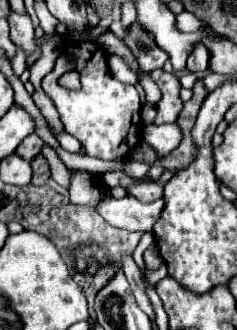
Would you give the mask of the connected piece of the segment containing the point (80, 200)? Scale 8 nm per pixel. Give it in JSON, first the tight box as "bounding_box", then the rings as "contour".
{"bounding_box":[69,171,101,206],"contour":[[[70,171],[69,199],[79,205],[97,206],[101,201],[100,186],[94,176],[87,171]]]}

